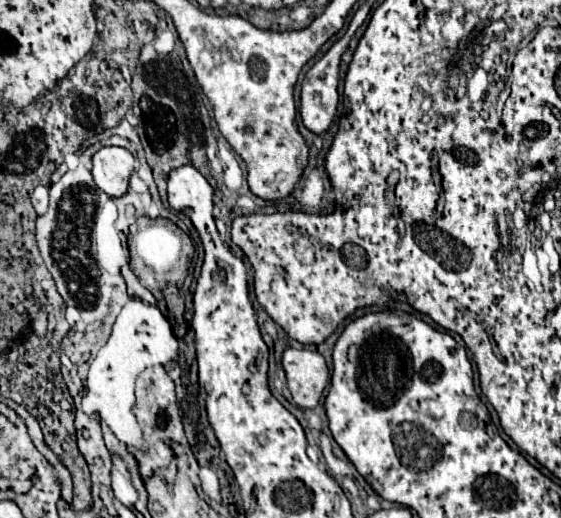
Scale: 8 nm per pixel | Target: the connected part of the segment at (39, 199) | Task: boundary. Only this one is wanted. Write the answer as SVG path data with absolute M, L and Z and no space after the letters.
M45 185L35 187L35 191L33 191L33 195L31 195L31 201L33 201L33 207L35 207L37 215L45 213L47 203L49 203L49 189L47 189Z

